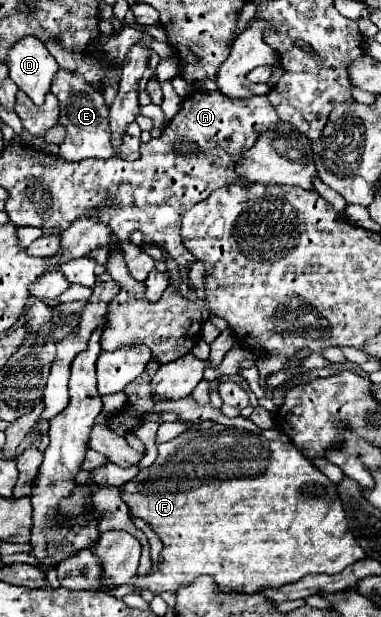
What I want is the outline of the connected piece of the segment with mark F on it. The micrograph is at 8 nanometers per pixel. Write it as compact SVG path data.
M211 425L211 427L203 427L203 429L189 429L187 433L179 435L177 439L169 441L169 443L161 443L159 445L159 455L155 459L155 463L147 469L143 469L135 479L131 479L125 489L121 489L121 499L127 503L129 507L129 515L131 517L139 517L143 519L155 533L157 537L163 541L163 549L159 555L159 563L157 569L149 571L145 577L135 575L127 585L121 587L121 597L135 591L151 591L151 593L163 593L163 591L177 591L183 585L193 583L199 575L211 575L217 583L219 593L245 593L245 595L253 595L259 593L263 589L277 589L289 583L295 583L297 579L313 573L341 573L347 565L353 565L355 561L363 559L365 553L363 549L357 545L357 541L353 539L353 533L347 529L347 521L345 521L345 511L341 505L341 499L337 495L335 483L331 483L309 459L305 459L297 447L293 443L283 443L283 441L269 441L269 439L261 439L261 435L257 433L247 433L235 427L225 427L225 425Z

